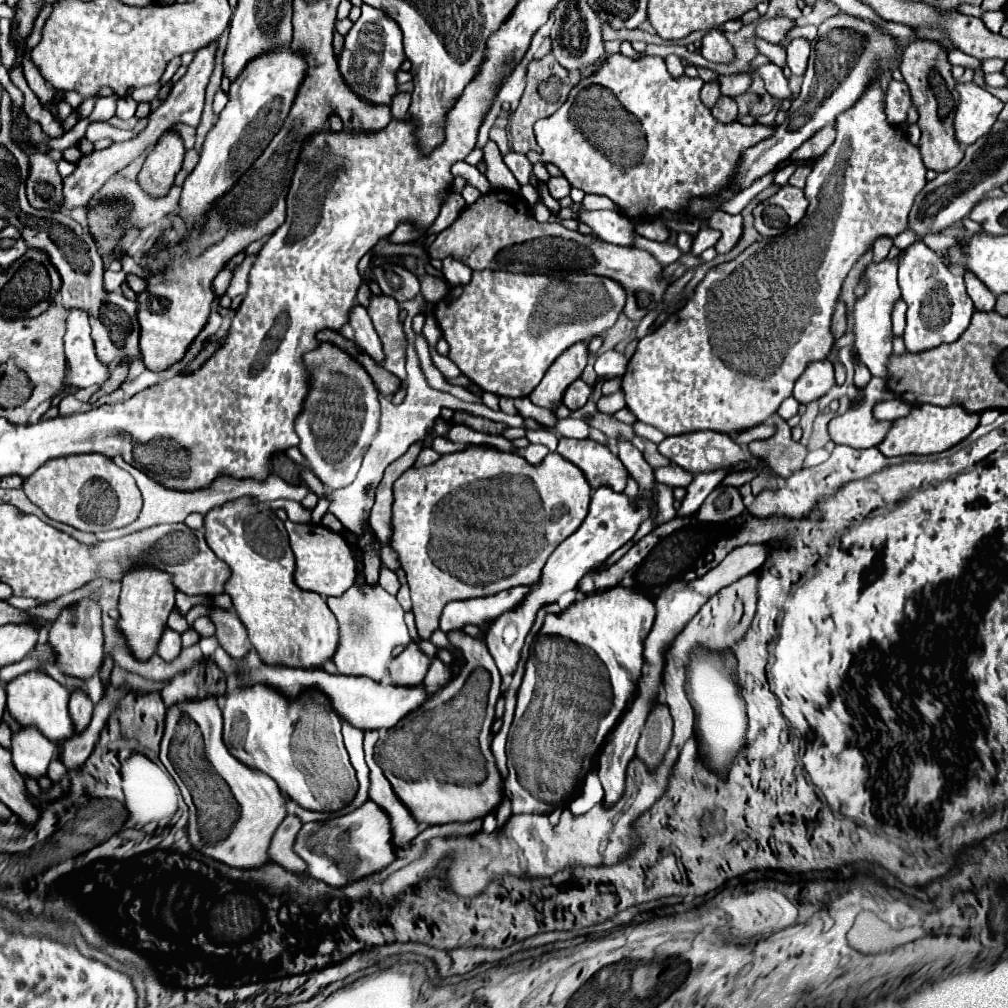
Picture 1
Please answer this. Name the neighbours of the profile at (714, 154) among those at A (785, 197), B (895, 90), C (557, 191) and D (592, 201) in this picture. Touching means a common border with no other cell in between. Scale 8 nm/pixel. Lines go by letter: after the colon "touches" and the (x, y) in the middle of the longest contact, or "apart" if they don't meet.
A: apart
B: apart
C: touches (567, 180)
D: touches (606, 197)

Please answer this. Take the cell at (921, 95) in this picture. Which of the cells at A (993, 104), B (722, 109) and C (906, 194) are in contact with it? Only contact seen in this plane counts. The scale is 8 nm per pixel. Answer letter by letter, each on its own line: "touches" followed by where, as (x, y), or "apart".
A: touches (954, 116)
B: apart
C: touches (921, 158)

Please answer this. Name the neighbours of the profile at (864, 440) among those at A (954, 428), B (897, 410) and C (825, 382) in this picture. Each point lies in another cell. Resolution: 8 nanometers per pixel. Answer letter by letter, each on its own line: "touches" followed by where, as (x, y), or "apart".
A: touches (885, 433)
B: touches (878, 418)
C: apart

